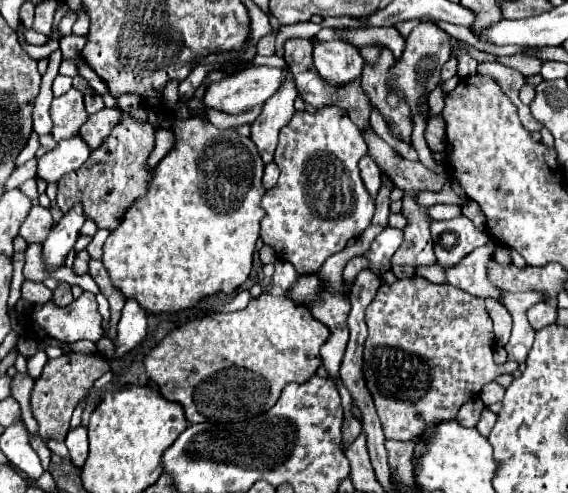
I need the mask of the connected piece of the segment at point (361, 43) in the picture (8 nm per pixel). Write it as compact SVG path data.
M370 27L370 29L358 29L358 33L354 31L352 39L354 47L362 49L368 45L386 45L388 49L392 49L394 57L398 59L404 49L404 37L400 35L400 31L396 27Z

